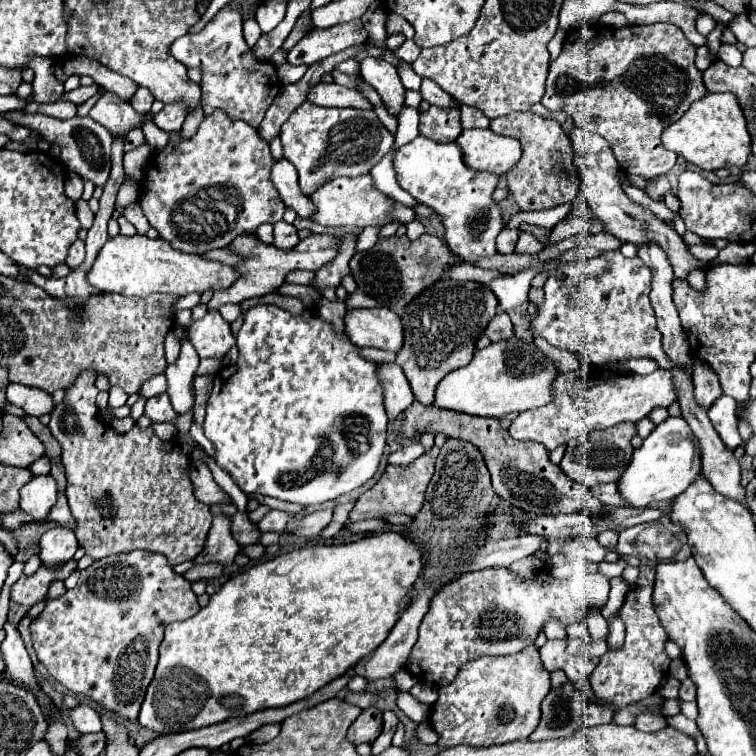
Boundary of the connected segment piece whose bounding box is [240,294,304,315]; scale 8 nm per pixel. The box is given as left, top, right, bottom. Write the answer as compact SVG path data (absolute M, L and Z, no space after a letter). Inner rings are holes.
M268 294L268 296L262 296L262 298L252 298L252 300L242 302L240 306L250 308L250 306L256 306L256 304L276 304L280 308L286 308L286 311L292 315L298 315L304 311L304 305L299 299L281 294Z

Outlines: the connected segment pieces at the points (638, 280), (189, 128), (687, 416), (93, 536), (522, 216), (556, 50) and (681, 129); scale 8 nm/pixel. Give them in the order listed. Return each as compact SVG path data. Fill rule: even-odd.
M620 250L602 254L586 262L568 262L554 270L544 286L544 304L532 320L532 328L552 346L572 352L580 358L584 368L604 366L608 362L628 360L628 358L652 358L658 368L672 370L676 365L662 350L662 334L656 330L656 318L650 310L650 280L652 272L640 258L624 258Z
M201 99L198 104L198 108L194 112L190 113L182 126L181 134L183 138L190 139L197 131L200 123L204 119L205 115L202 108Z
M672 370L674 378L676 378L676 386L680 390L680 408L682 408L682 418L690 424L692 432L696 434L696 440L700 442L700 448L702 448L702 454L704 454L704 478L714 486L716 492L724 494L726 498L732 498L740 504L746 504L746 490L744 486L740 484L740 466L738 466L738 460L734 458L732 450L726 448L726 444L720 440L720 436L716 434L706 410L700 410L700 406L696 406L696 400L694 400L694 386L692 386L692 378L688 378L688 374L684 374L682 370Z
M84 370L78 374L74 384L66 388L64 400L54 406L50 412L50 432L62 446L62 464L66 468L68 478L68 504L76 518L76 538L78 544L86 550L88 556L100 560L110 554L130 552L130 550L148 550L160 552L168 558L170 566L182 564L186 560L194 560L206 542L210 530L210 508L198 502L192 494L190 482L190 458L180 452L180 444L176 440L164 442L160 440L152 428L134 426L126 434L118 434L110 428L110 424L98 418L96 406L96 372Z
M562 204L548 210L520 211L508 221L508 227L518 228L520 224L528 223L551 229L563 220L571 209L572 204Z
M558 29L554 38L548 43L550 61L554 61L559 56L565 38L566 38L566 33Z
M706 94L676 124L670 124L662 132L662 142L668 150L674 150L702 170L742 168L750 156L750 134L734 94Z

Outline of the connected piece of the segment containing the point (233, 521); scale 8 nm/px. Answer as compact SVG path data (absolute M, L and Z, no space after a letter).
M236 512L234 516L230 516L230 530L232 530L232 538L240 546L256 544L258 536L260 536L260 530L256 528L256 524L252 524L248 520L248 516L244 512Z

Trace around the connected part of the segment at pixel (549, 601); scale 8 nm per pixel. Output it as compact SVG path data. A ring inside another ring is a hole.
M546 566L536 570L534 576L528 580L520 578L518 574L510 572L508 568L486 568L478 572L460 574L454 582L446 584L432 598L430 610L420 624L420 636L410 652L406 668L418 680L428 680L428 682L434 682L436 686L450 684L456 678L458 670L474 658L480 658L486 654L490 656L518 654L526 646L532 646L548 620L558 620L566 628L574 622L586 622L586 610L572 602L566 584L556 580Z

